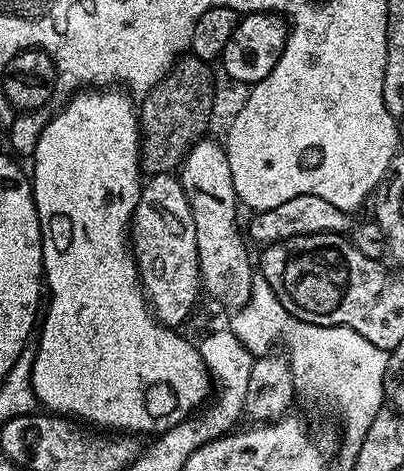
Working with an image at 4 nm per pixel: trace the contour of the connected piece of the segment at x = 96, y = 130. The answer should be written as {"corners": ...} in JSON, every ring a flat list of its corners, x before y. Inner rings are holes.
{"corners":[[104,88,99,92,77,92,67,99,68,102,56,115,45,121,44,128,38,138,38,144,30,156,32,170,32,199,40,221,40,243,44,257,44,277,46,283,46,309,38,326,40,343,34,346,32,355,32,387,36,393,36,401,45,411,56,416,75,416,93,427,105,426,108,432,140,432,145,430,151,436,159,436,164,431,174,428,182,420,192,417,209,401,208,389,213,389,214,379,209,374,202,360,197,343,187,342,171,326,164,326,156,319,148,299,144,297,144,288,140,284,140,273,136,270,136,257,130,249,130,227,134,208,140,199,142,171,140,168,140,119,138,106,133,95,120,88]]}

